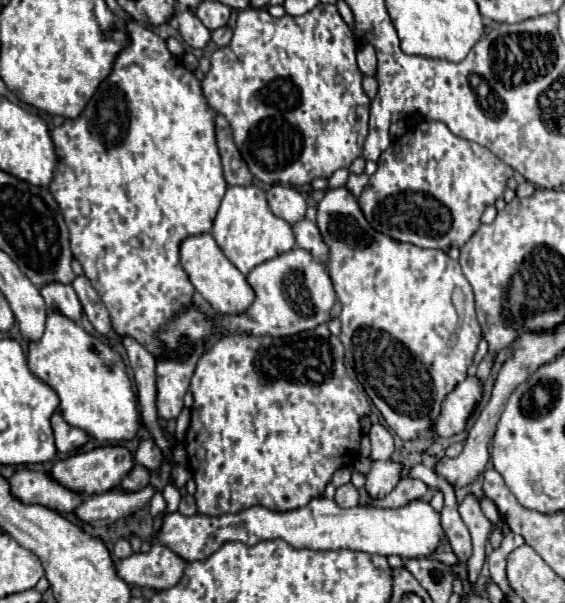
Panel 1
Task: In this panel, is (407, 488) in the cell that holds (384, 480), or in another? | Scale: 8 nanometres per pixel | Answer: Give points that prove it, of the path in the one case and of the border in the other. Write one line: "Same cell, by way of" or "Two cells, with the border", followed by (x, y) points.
Two cells, with the border (370, 500), (378, 500), (385, 497), (388, 493), (392, 492), (392, 489), (403, 478)

